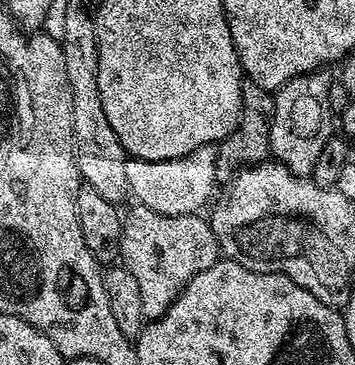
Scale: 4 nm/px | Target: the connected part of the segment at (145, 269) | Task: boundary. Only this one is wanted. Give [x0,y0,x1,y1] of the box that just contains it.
[120,204,221,322]

